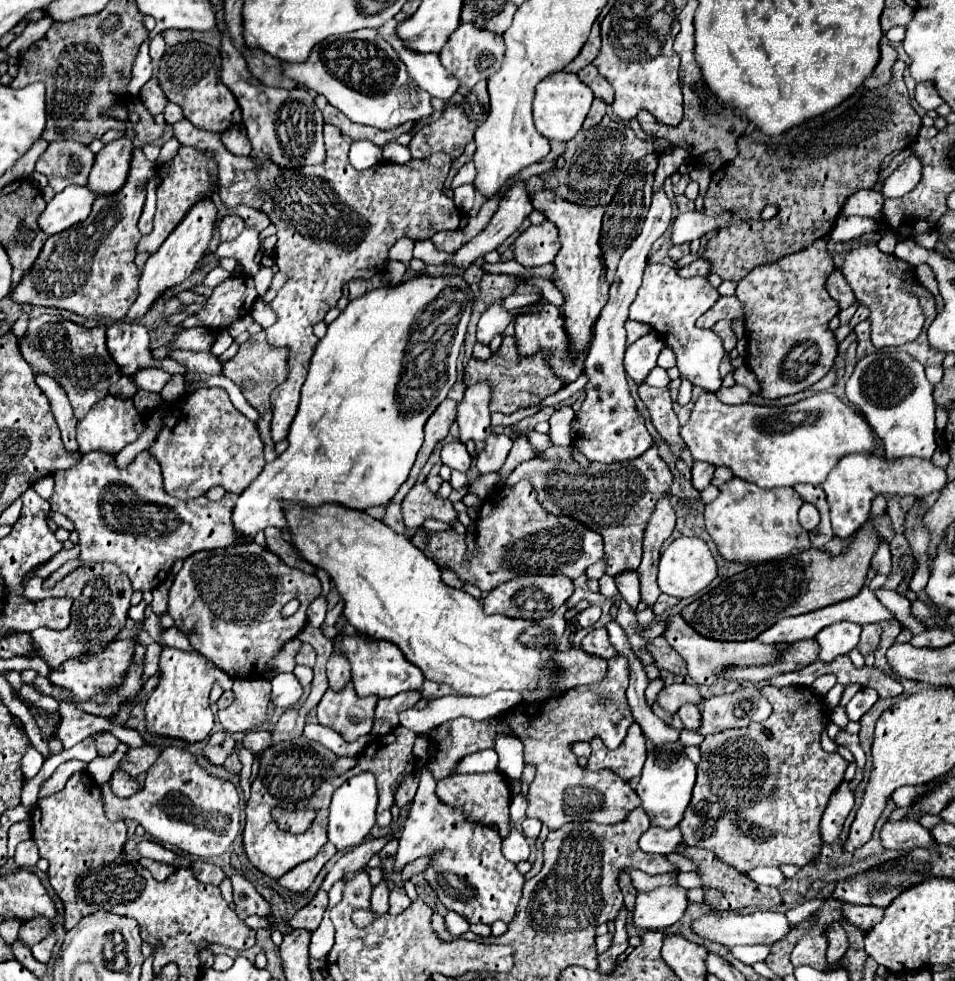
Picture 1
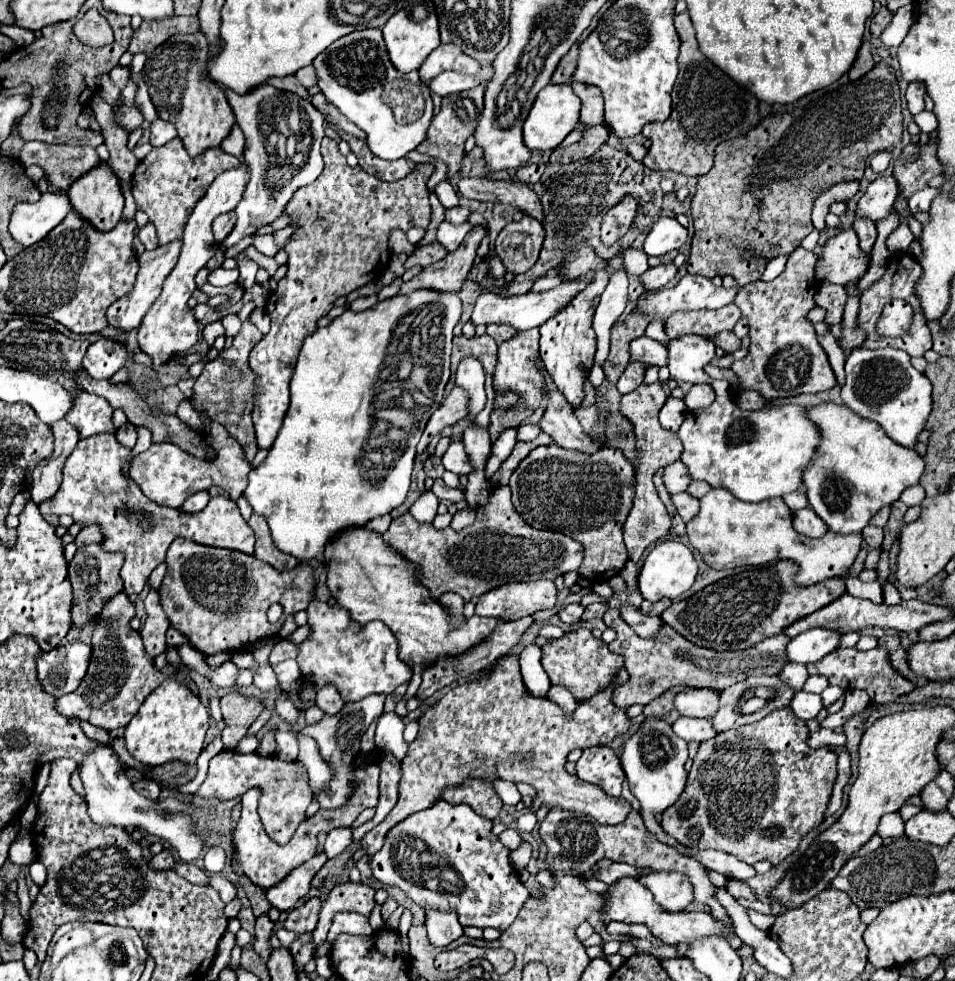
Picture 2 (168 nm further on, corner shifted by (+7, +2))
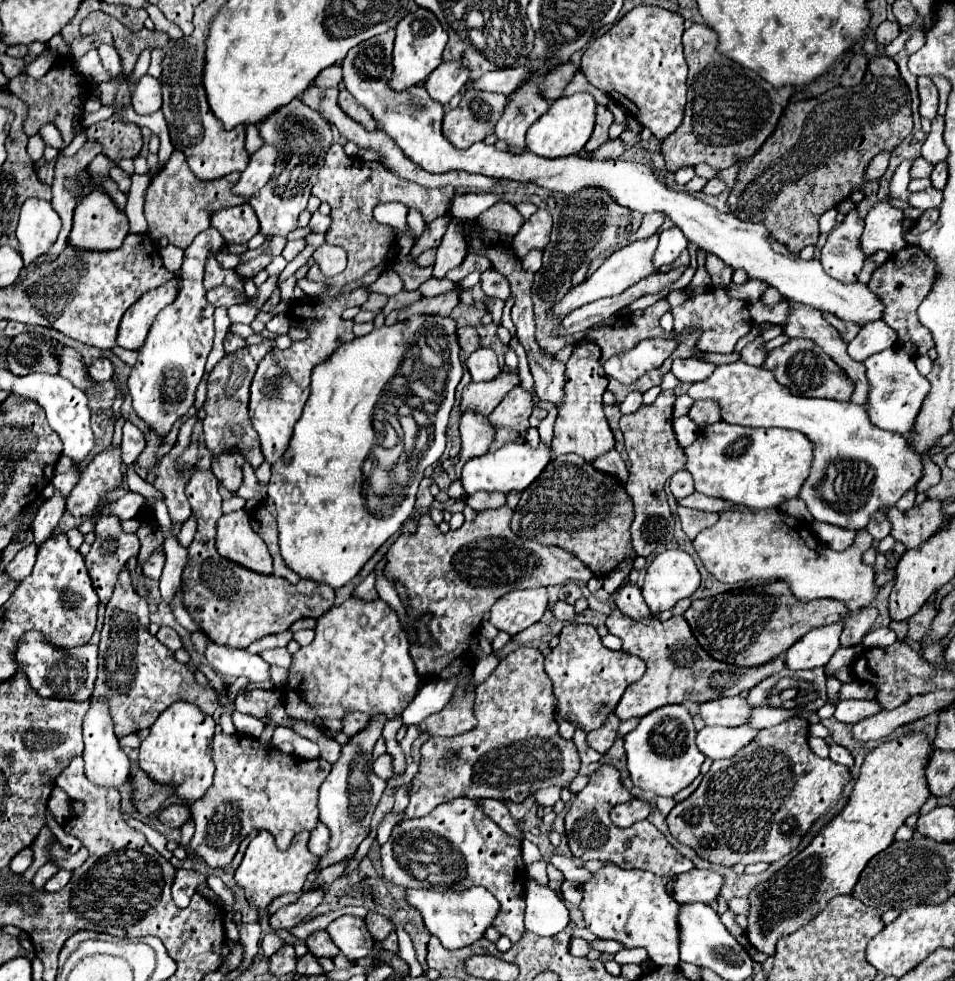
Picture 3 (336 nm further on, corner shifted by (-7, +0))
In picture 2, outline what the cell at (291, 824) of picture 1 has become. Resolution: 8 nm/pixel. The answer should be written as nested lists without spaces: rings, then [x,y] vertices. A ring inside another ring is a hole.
[[[224,749],[216,757],[210,759],[208,777],[200,785],[196,795],[202,799],[228,801],[228,799],[240,799],[252,787],[262,789],[258,811],[260,811],[260,819],[268,837],[278,845],[288,843],[294,831],[298,829],[298,825],[306,819],[304,815],[306,807],[312,803],[312,789],[308,785],[308,773],[304,765],[300,765],[300,761],[282,761],[276,755],[262,757],[258,753],[242,755],[238,751]]]

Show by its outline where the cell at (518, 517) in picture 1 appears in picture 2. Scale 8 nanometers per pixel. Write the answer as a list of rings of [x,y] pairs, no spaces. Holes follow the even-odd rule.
[[[510,487],[492,489],[488,503],[476,511],[476,521],[462,531],[454,531],[452,527],[438,531],[406,513],[394,519],[382,537],[386,545],[418,567],[420,583],[430,589],[430,597],[436,601],[446,591],[460,591],[468,601],[504,583],[556,579],[568,571],[578,571],[582,563],[582,547],[578,541],[562,533],[538,531],[524,523],[512,507]]]

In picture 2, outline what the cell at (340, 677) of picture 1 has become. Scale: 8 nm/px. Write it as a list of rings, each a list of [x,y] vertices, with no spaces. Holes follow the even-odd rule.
[[[324,687],[318,691],[316,695],[316,705],[326,713],[326,715],[336,715],[342,707],[344,707],[344,701],[340,697],[340,693],[334,689],[334,687]]]

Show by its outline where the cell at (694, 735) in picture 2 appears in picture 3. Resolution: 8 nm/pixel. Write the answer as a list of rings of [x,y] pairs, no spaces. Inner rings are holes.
[[[740,725],[740,727],[702,727],[696,735],[698,749],[710,759],[724,759],[742,749],[758,731]]]

